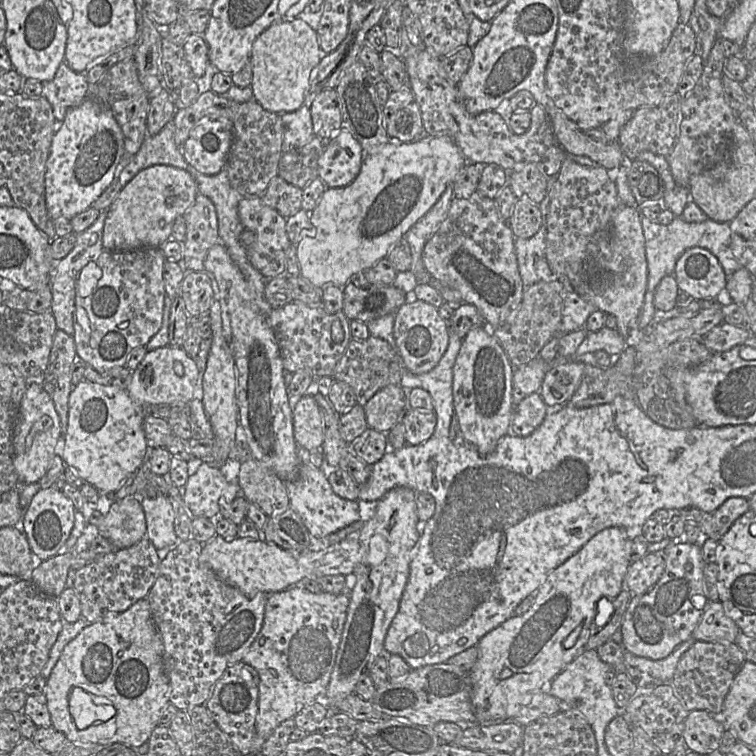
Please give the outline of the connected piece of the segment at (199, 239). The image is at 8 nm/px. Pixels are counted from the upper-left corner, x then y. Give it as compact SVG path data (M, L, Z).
M203 194L196 196L193 205L184 214L186 240L183 242L182 264L186 272L204 271L208 251L219 241L218 218L214 204Z

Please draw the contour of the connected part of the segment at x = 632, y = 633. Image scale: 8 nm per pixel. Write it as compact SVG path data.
M678 540L662 551L665 569L657 583L645 594L631 596L620 631L622 646L636 656L652 660L666 658L680 643L692 637L709 603L704 590L704 563L701 548Z

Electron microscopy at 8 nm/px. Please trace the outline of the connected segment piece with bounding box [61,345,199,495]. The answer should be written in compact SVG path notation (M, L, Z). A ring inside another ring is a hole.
M171 345L160 347L147 352L143 360L139 363L138 367L131 372L132 379L126 389L119 389L110 386L101 386L86 381L84 379L72 388L71 393L69 395L68 423L65 435L64 450L61 458L63 459L67 468L70 468L78 477L91 484L99 492L105 495L113 495L113 493L119 488L121 483L125 482L136 471L136 469L141 465L145 457L148 445L143 431L144 407L150 405L188 405L193 399L194 388L199 376L199 371L195 360L189 357L181 347L172 347Z

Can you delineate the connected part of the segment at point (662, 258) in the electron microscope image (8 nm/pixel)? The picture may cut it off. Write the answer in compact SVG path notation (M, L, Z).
M641 213L640 219L645 238L648 275L644 303L634 321L634 328L631 329L627 340L627 345L635 348L642 339L644 330L654 320L657 313L654 306L654 294L657 286L665 276L674 276L676 263L685 251L693 247L707 249L718 259L727 278L743 267L731 250L731 229L729 223L720 223L710 219L702 223L688 223L681 217L675 217L669 225L661 225L658 222L652 222Z

